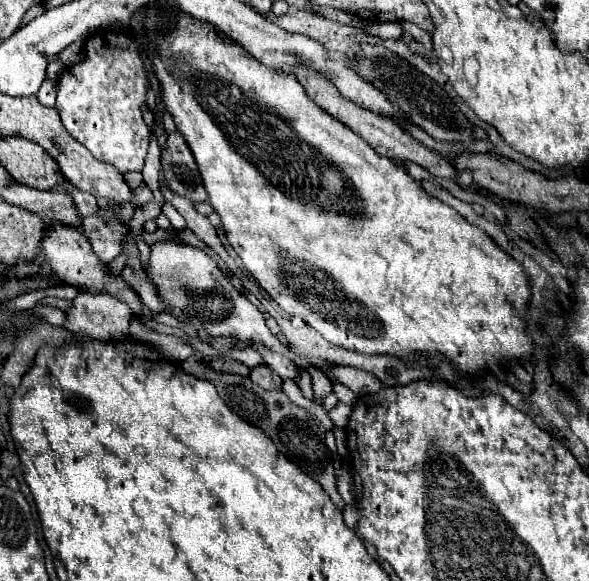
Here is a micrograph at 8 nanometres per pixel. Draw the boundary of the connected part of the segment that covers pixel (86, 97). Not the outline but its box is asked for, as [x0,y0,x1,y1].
[55,30,149,174]

